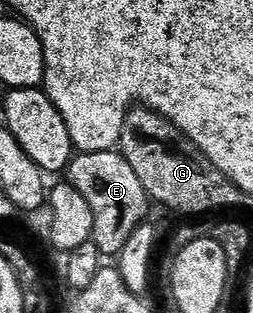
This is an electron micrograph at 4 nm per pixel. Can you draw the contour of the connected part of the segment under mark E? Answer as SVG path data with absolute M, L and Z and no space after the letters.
M91 149L89 153L79 153L71 158L68 182L76 188L76 192L80 192L80 196L84 196L84 200L88 200L88 208L92 208L92 245L98 249L99 255L118 256L128 238L136 232L139 225L147 221L146 213L152 209L152 203L144 192L144 184L140 184L136 172L132 172L132 164L128 164L128 160L124 160L124 156L117 149Z

